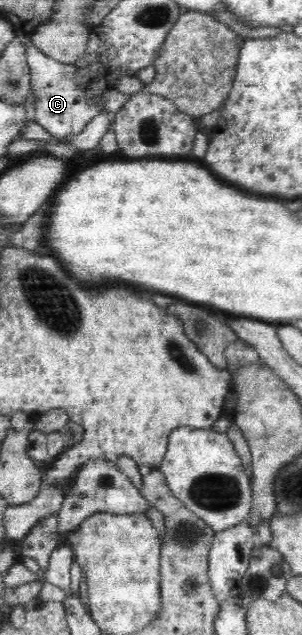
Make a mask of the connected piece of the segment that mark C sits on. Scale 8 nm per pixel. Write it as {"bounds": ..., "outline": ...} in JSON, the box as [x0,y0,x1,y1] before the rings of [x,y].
{"bounds":[24,41,99,138],"outline":[[[32,41],[24,44],[24,54],[30,71],[32,94],[34,94],[35,122],[53,136],[65,138],[83,132],[83,128],[99,113],[88,96],[75,85],[74,66],[53,60],[41,52]]]}

